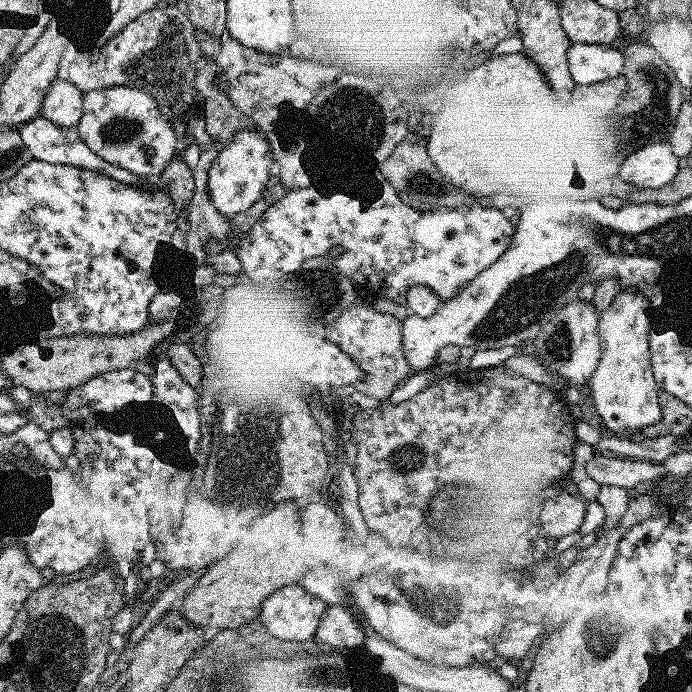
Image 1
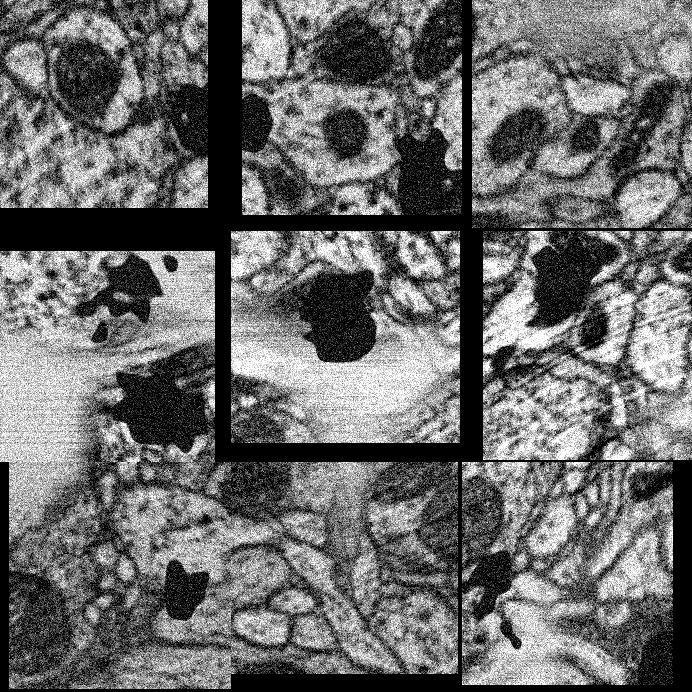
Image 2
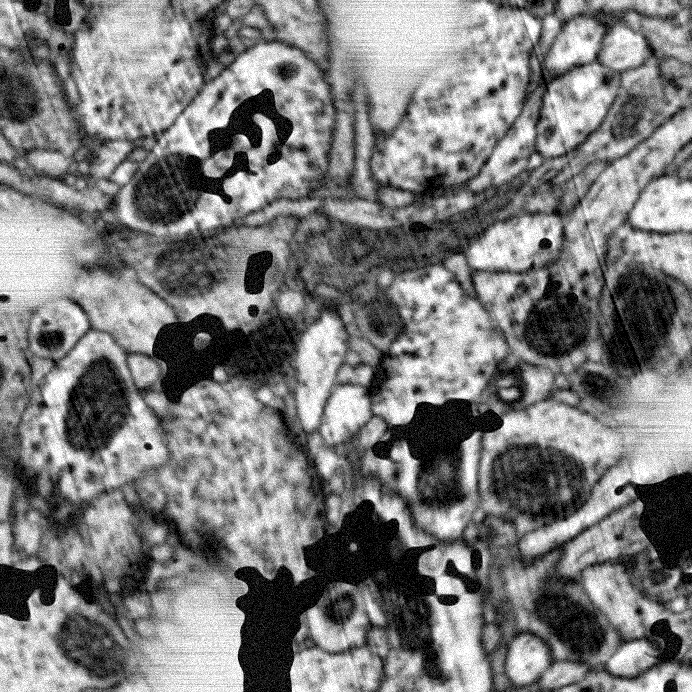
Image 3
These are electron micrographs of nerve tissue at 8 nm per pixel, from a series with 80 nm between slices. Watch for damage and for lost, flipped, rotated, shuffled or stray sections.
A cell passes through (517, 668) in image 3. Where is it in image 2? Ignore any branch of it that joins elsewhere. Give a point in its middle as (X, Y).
(644, 198)

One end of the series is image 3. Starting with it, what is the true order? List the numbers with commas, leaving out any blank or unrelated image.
3, 1, 2

